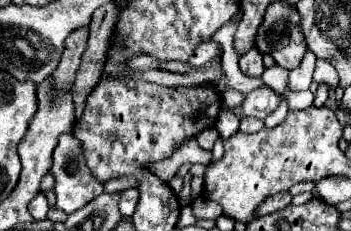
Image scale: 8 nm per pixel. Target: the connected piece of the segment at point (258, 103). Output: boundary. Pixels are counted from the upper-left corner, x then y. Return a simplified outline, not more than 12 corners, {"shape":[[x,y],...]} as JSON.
{"shape":[[259,87],[235,109],[223,101],[221,111],[239,119],[265,119],[277,109],[281,97],[269,87]]}

